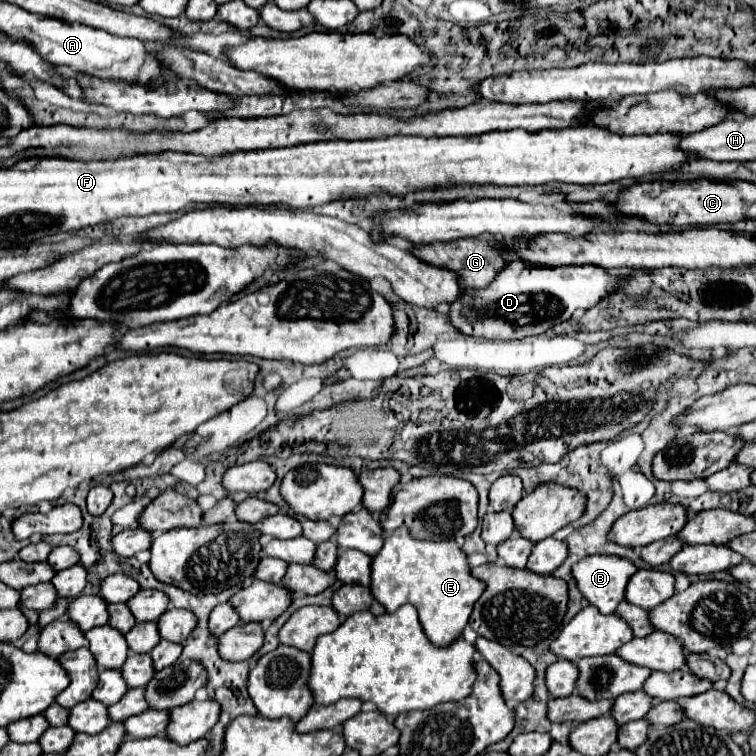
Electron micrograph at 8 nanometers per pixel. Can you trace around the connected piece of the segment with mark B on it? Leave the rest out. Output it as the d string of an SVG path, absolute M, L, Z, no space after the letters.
M597 554L583 558L573 566L573 576L581 594L601 610L601 614L613 614L619 602L625 598L629 578L637 572L637 566L629 558L613 554Z

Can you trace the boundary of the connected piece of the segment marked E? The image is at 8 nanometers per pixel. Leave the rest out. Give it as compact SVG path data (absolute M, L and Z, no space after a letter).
M401 526L401 530L395 530L385 538L385 546L373 558L371 590L387 612L395 612L407 602L413 604L419 612L427 638L437 646L445 646L461 636L473 604L485 590L485 582L471 576L467 554L457 546L455 540L417 540L409 534L409 528Z

